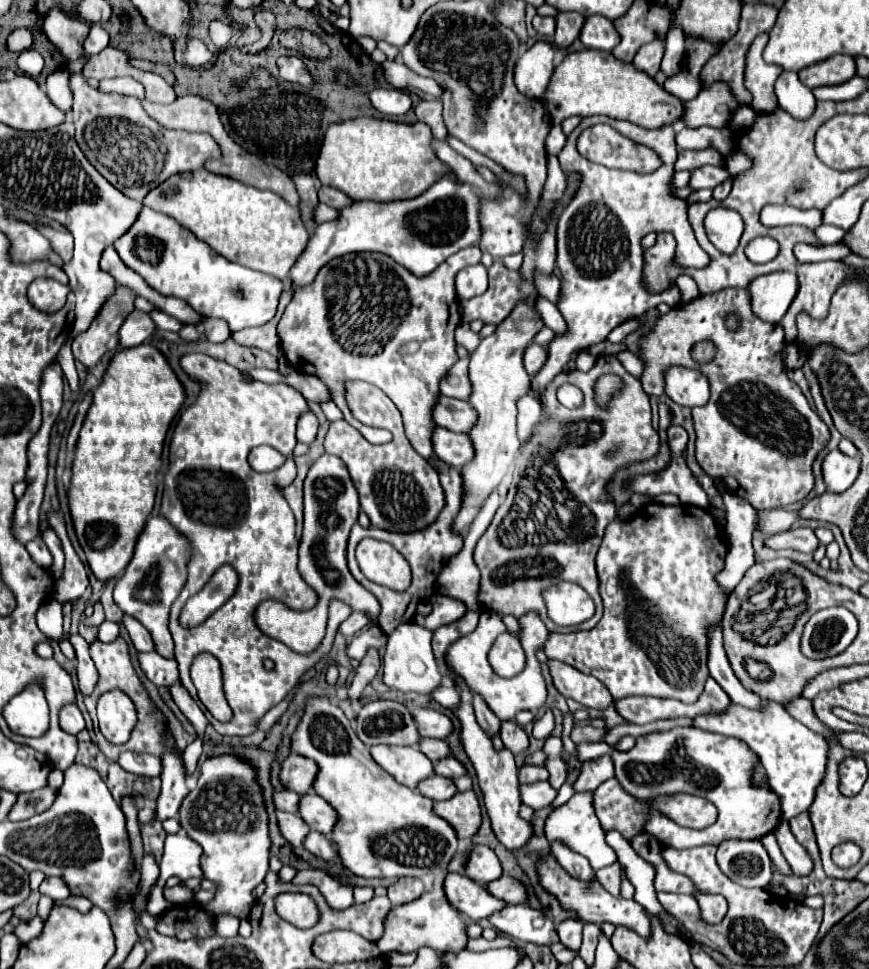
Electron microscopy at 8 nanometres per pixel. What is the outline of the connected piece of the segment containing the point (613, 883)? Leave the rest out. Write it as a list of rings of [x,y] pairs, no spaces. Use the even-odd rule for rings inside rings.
[[[617,861],[613,865],[597,871],[597,879],[601,881],[601,885],[615,897],[620,895],[621,875],[623,875],[623,869],[621,869],[621,863],[617,863]]]

